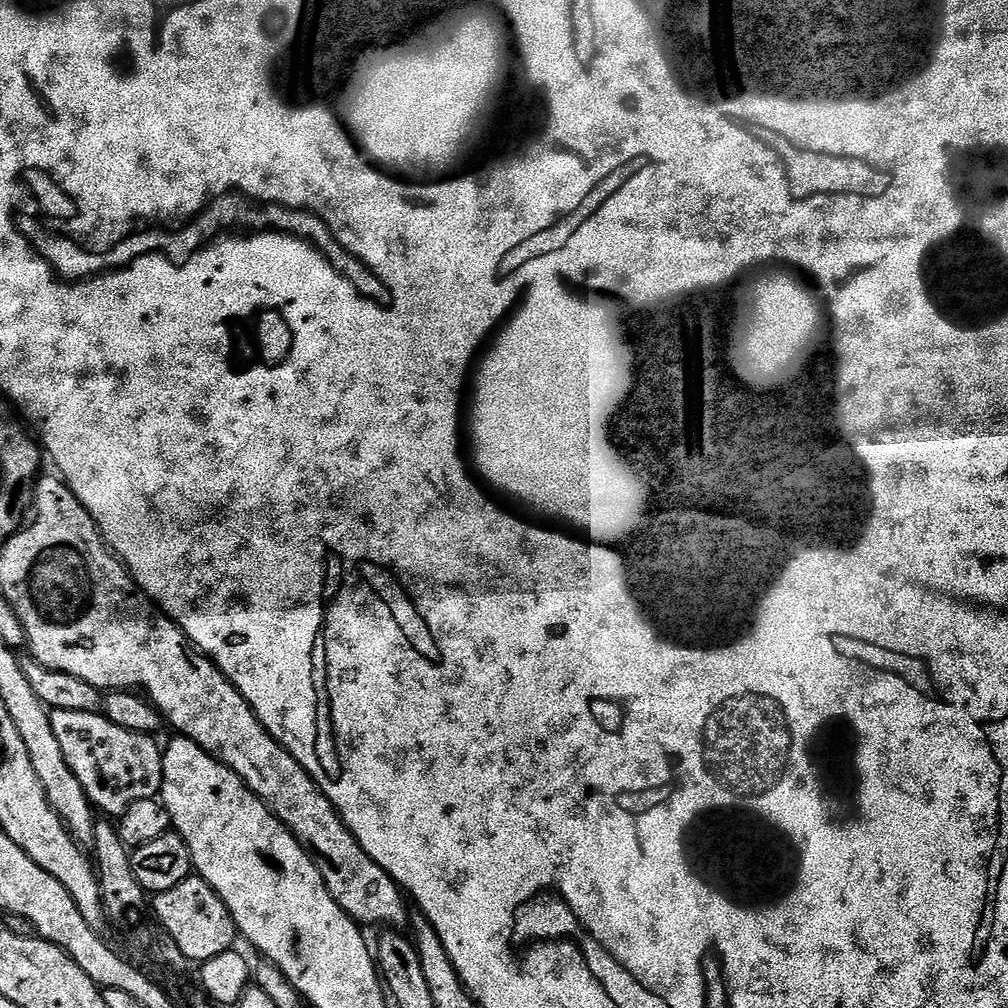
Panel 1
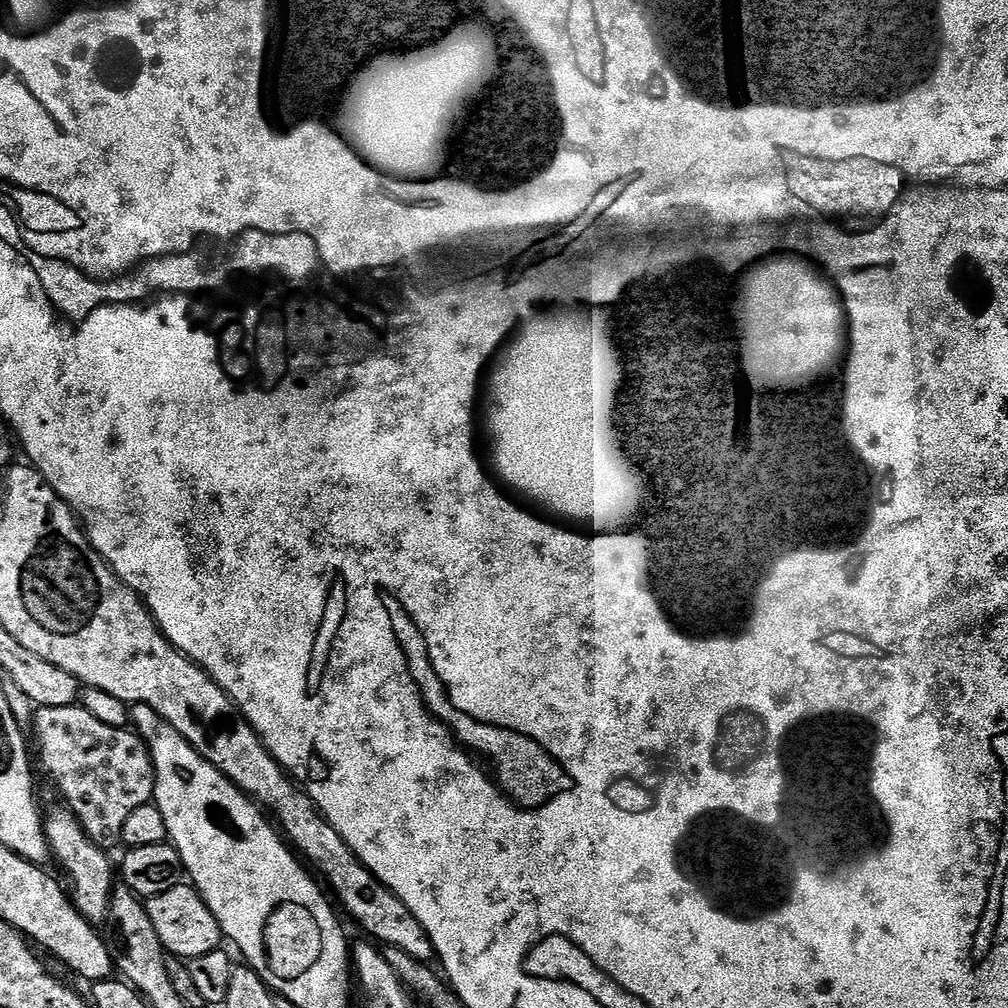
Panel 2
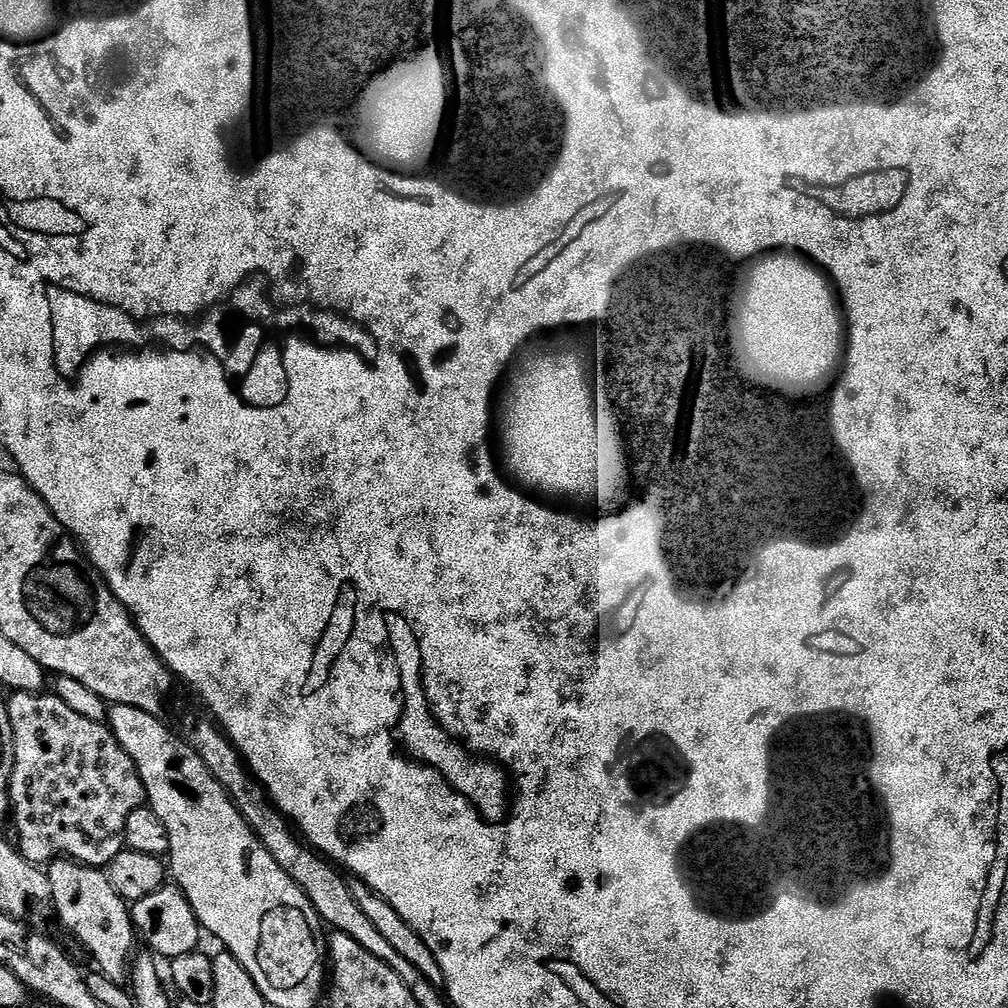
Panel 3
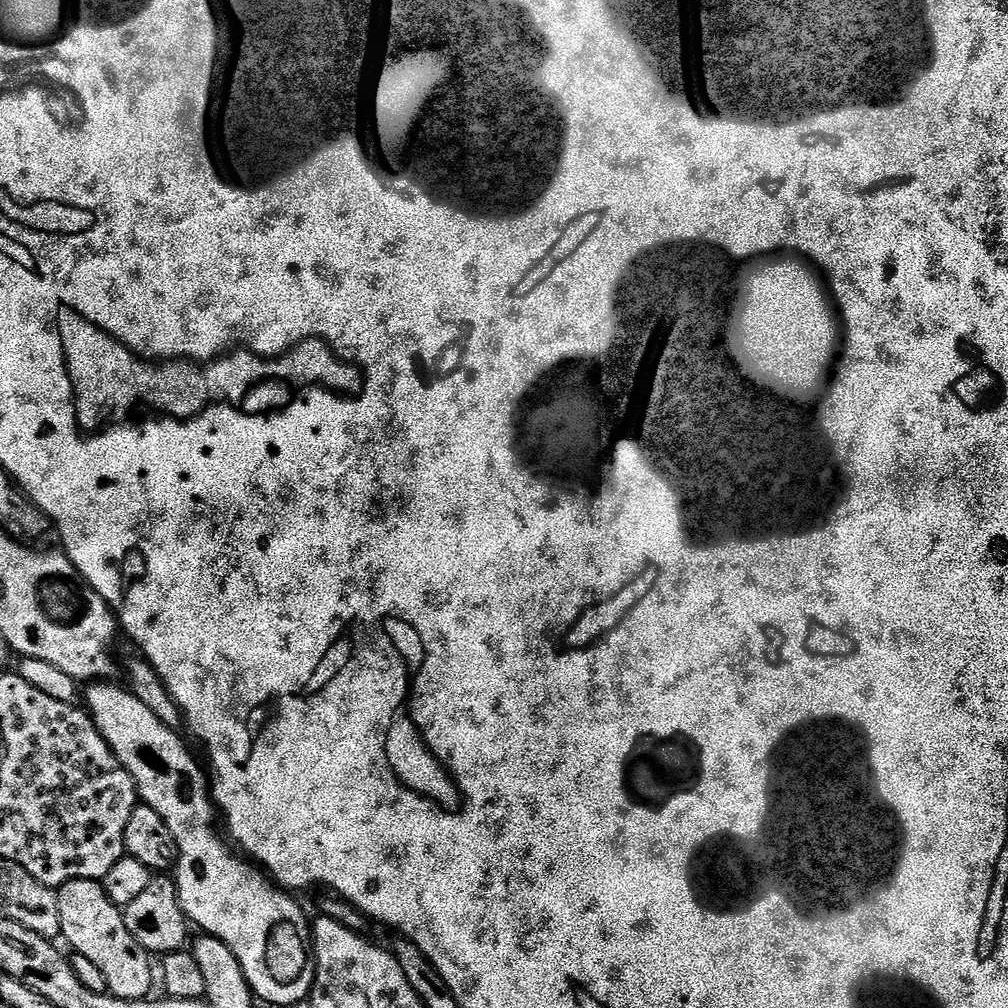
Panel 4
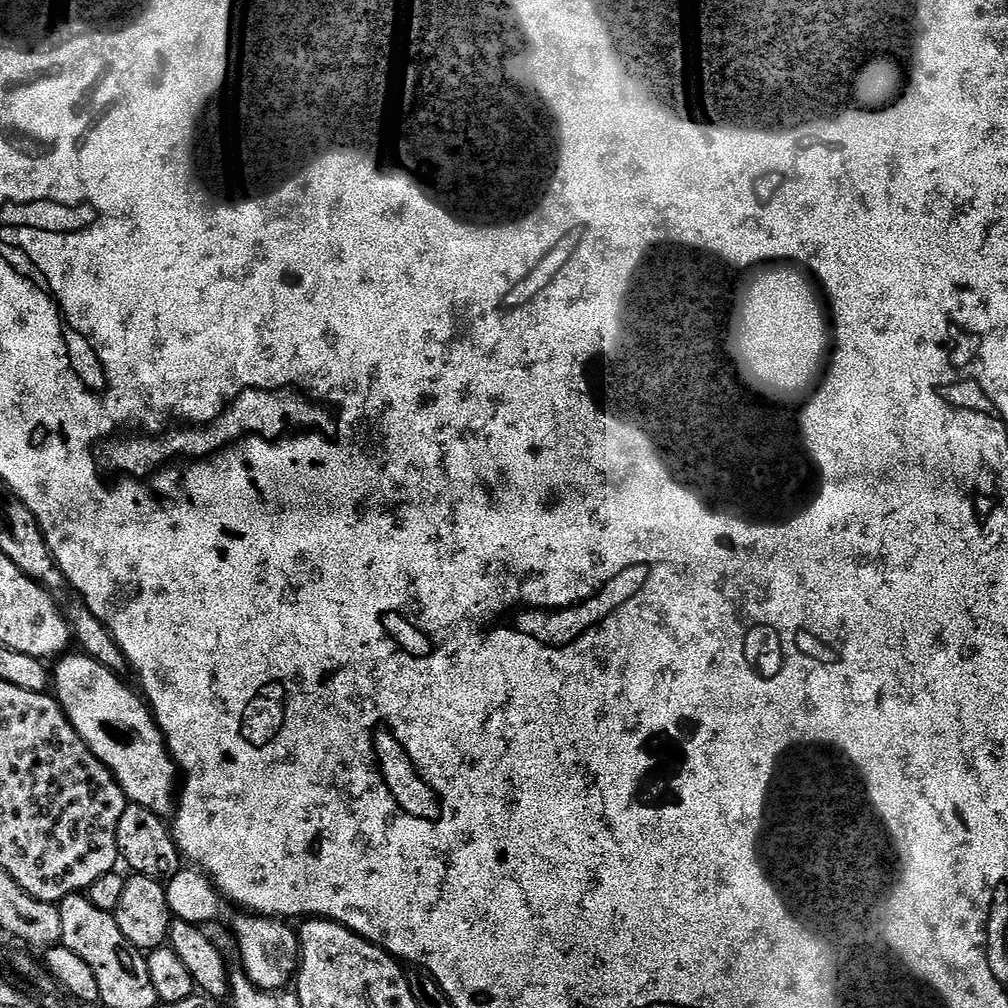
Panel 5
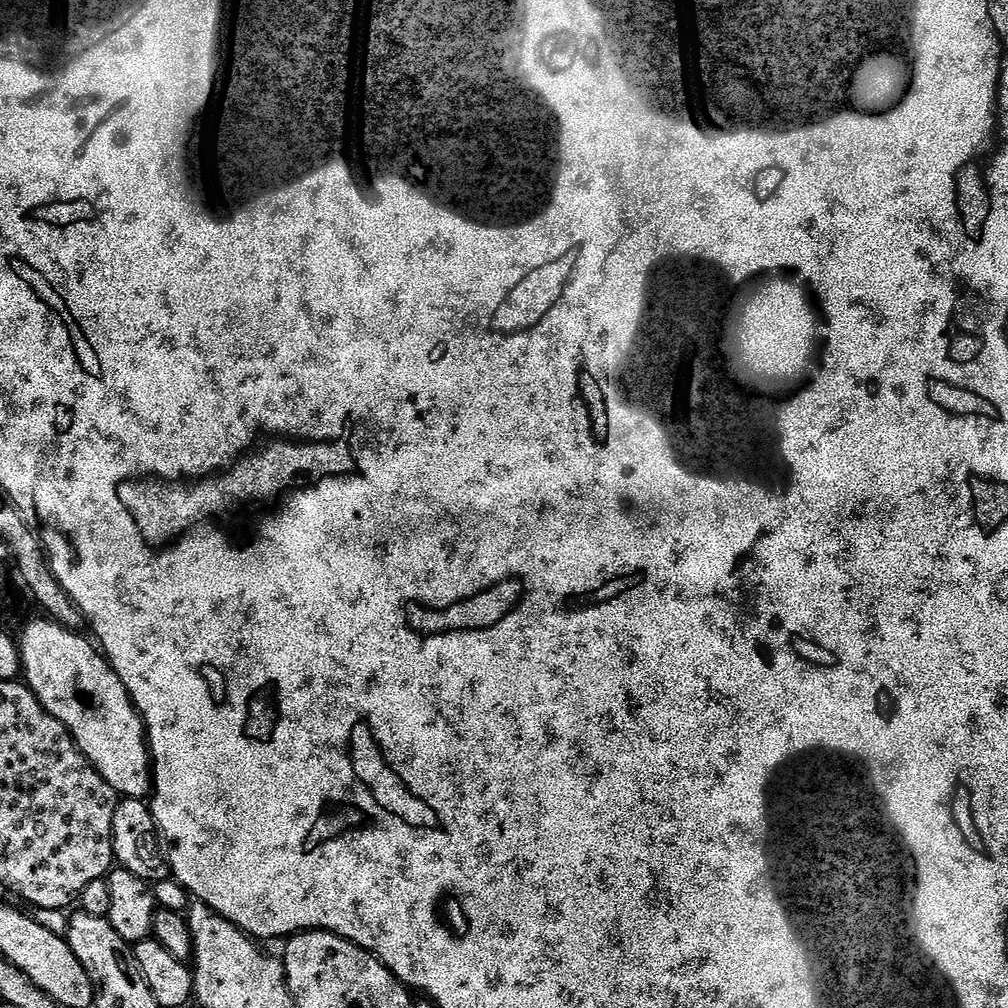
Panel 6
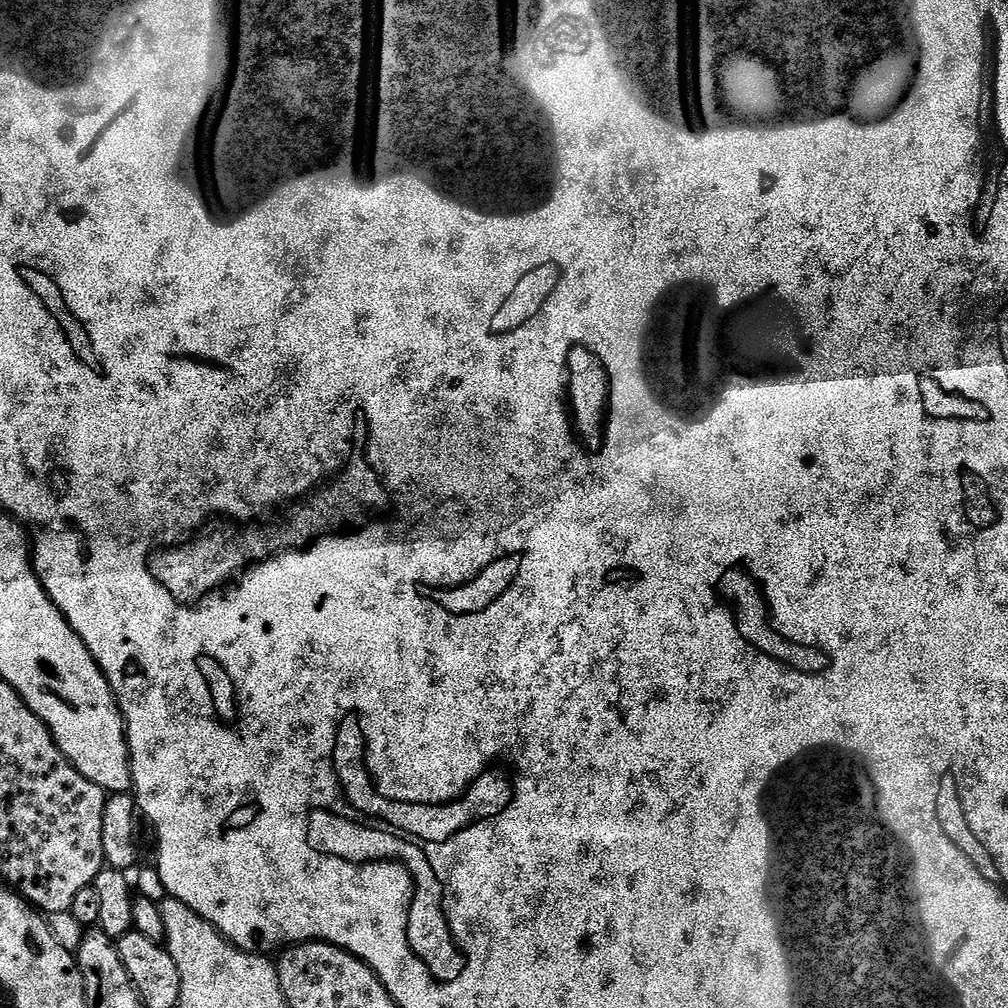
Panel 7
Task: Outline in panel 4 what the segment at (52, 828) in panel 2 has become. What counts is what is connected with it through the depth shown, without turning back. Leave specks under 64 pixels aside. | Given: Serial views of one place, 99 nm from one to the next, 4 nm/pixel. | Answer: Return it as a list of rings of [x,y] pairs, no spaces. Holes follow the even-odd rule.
[[[70,880],[56,889],[60,936],[75,955],[87,958],[102,970],[111,995],[123,1000],[142,1000],[154,984],[154,960],[143,946],[126,930],[121,908],[114,906],[99,880]],[[153,960],[153,964],[152,964]]]

